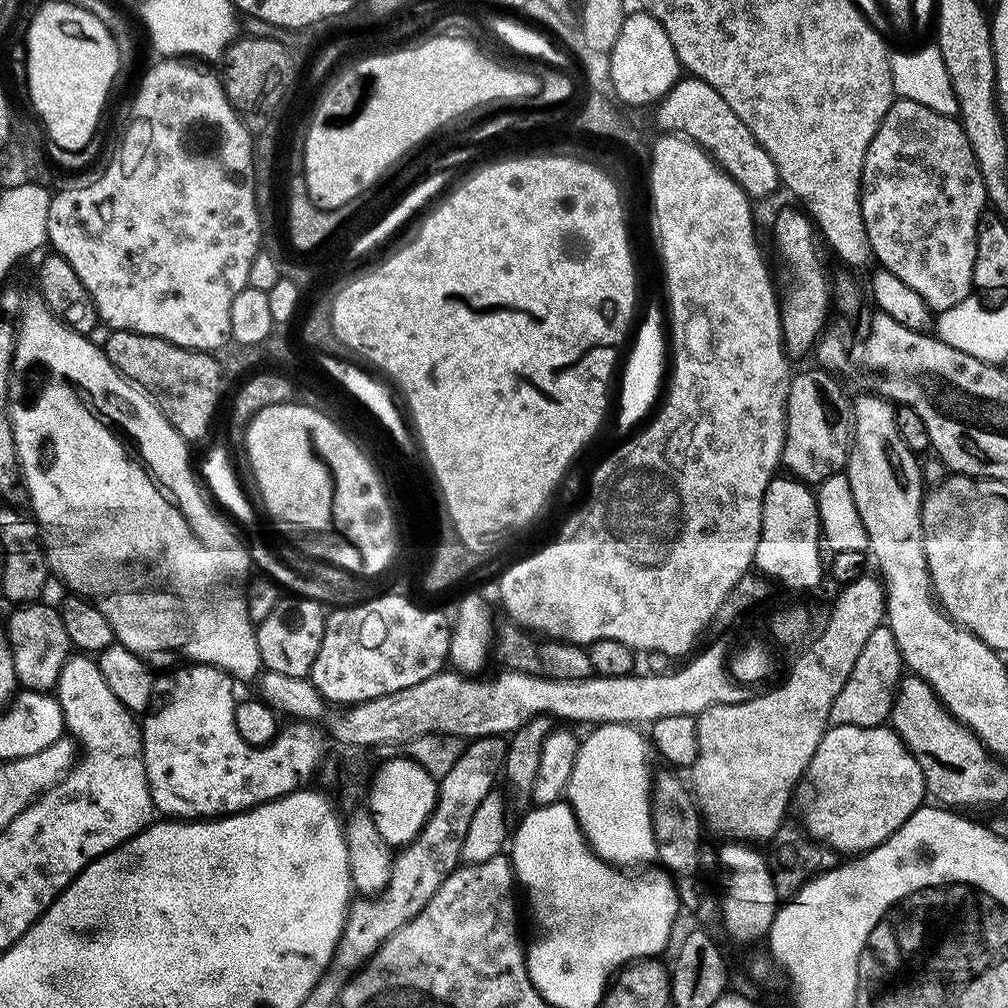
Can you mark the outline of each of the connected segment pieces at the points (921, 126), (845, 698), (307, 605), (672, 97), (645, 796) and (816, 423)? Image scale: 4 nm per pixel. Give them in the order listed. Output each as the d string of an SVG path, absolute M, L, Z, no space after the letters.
M893 99L886 118L882 118L882 126L878 134L870 142L866 150L866 158L862 166L862 178L860 179L860 205L862 206L862 222L866 222L866 234L870 238L872 255L879 267L890 270L894 278L902 278L910 290L922 294L922 298L928 303L933 313L939 314L951 307L957 306L967 296L973 295L974 285L974 254L976 253L976 235L980 225L980 215L986 211L989 203L988 191L982 182L982 174L978 162L974 158L974 150L970 146L970 138L966 138L964 128L959 119L952 114L938 114L938 110L930 110L930 106L922 106L922 102L910 102L909 100Z
M887 626L874 630L874 634L870 634L869 640L866 641L866 646L862 646L862 654L858 654L858 662L854 662L850 678L846 678L846 686L842 686L838 698L834 698L834 706L830 706L831 723L842 726L881 727L891 717L896 688L904 671L904 659L892 631Z
M299 594L281 598L278 606L260 624L255 625L260 663L274 674L287 674L290 678L308 678L312 675L314 658L322 646L322 634L326 619L326 608L319 600Z
M688 76L677 80L664 97L655 105L656 124L664 134L679 134L703 148L717 164L723 168L724 173L753 201L759 202L767 196L772 196L776 191L781 191L782 185L778 166L774 166L774 158L766 154L766 150L750 134L746 122L726 106L726 98L714 90L706 82L702 82L696 76Z
M601 724L593 727L592 732L580 741L580 748L576 751L576 761L574 762L574 774L570 774L570 782L566 793L567 803L571 804L576 820L580 823L580 829L584 831L584 836L588 839L588 847L606 863L613 866L628 866L624 864L644 864L648 859L656 856L656 839L652 829L652 781L654 779L654 768L648 765L648 752L650 756L650 740L644 736L639 727L631 724Z
M812 366L809 372L797 371L790 384L782 464L791 475L809 486L819 486L848 467L848 455L852 452L853 401L850 396L848 400L839 383L833 373Z

